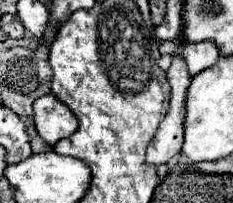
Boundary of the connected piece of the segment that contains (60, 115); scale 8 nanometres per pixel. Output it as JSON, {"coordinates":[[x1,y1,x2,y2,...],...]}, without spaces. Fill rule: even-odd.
{"coordinates":[[53,93,43,95,35,101,33,119,39,135,49,145,55,145,59,139,73,135,79,127,75,113,63,101,59,101]]}

